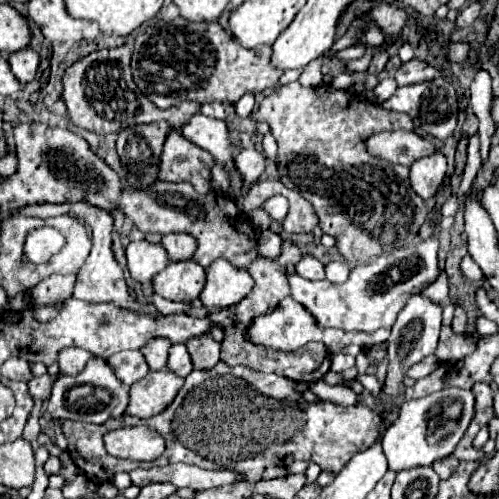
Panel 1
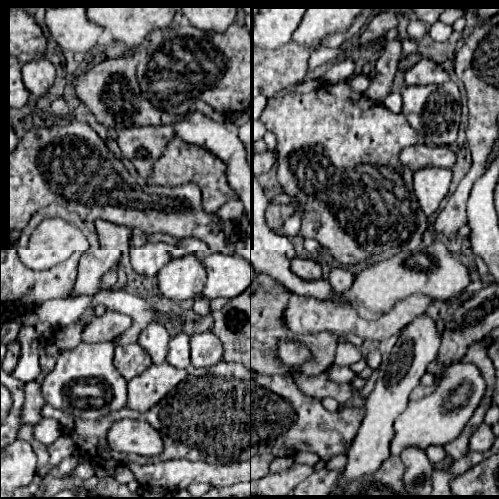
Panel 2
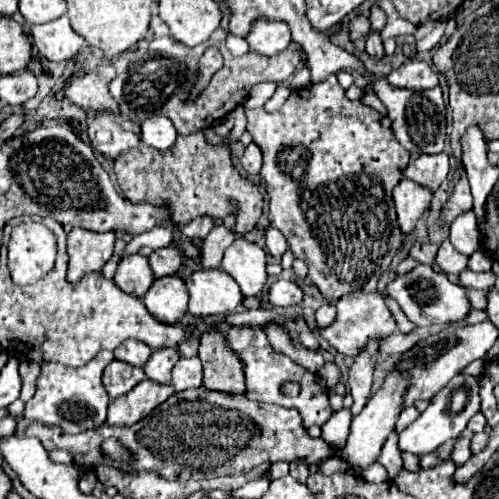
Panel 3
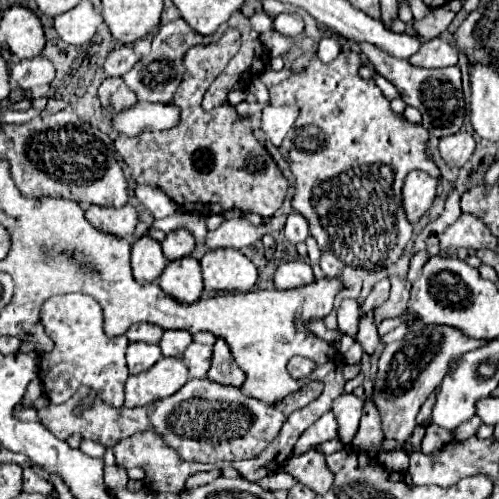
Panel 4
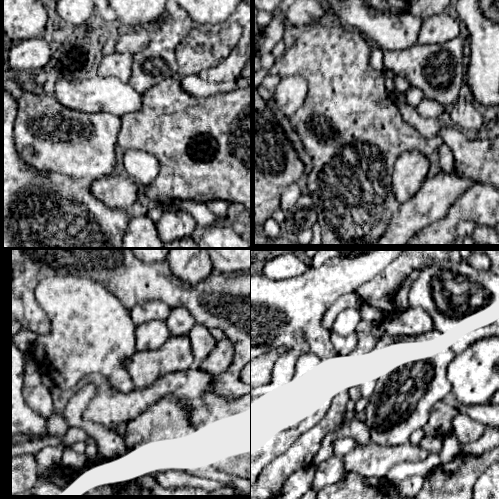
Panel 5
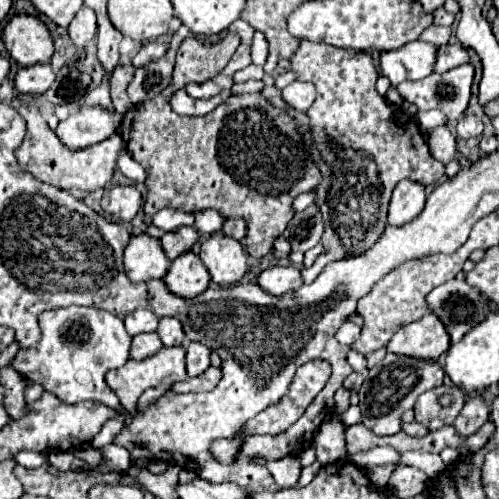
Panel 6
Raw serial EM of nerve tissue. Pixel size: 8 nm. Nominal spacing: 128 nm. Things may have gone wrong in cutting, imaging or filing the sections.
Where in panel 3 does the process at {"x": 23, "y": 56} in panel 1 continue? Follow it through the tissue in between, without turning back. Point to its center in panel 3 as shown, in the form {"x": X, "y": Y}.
{"x": 15, "y": 90}

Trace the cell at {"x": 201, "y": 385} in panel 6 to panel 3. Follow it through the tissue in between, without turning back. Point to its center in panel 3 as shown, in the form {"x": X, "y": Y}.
{"x": 222, "y": 372}

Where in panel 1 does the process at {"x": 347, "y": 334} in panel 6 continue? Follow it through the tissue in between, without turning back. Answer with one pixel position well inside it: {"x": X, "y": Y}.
{"x": 336, "y": 273}

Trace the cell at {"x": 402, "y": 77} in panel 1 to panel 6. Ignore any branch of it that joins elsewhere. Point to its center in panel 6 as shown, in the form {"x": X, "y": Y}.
{"x": 449, "y": 57}

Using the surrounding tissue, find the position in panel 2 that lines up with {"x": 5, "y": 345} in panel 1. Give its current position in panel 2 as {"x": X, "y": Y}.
{"x": 6, "y": 342}

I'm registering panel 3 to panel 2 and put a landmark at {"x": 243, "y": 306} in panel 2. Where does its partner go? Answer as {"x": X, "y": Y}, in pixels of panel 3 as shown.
{"x": 227, "y": 326}

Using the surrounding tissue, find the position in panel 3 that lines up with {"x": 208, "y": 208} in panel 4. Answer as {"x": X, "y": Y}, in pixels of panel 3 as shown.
{"x": 194, "y": 224}

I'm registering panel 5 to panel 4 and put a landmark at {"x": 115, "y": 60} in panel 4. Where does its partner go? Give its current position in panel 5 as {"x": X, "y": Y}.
{"x": 113, "y": 43}

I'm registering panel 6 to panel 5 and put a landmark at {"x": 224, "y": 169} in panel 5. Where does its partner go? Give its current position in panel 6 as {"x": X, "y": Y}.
{"x": 224, "y": 182}

